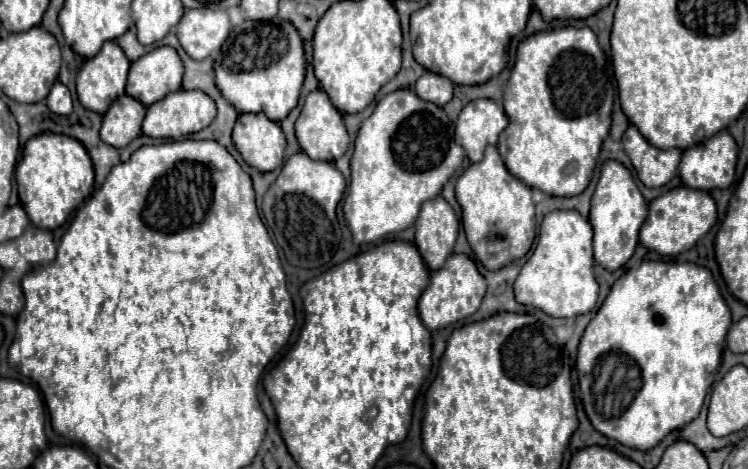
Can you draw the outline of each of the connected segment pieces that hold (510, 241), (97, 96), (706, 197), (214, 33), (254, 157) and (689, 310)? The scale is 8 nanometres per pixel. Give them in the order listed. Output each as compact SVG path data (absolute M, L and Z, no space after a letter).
M488 146L484 158L470 164L460 174L456 182L456 200L462 206L462 224L468 244L476 260L488 270L498 270L530 250L536 236L532 188L522 184L516 176L510 176L496 146Z
M106 42L98 56L86 60L76 78L78 100L84 108L104 114L124 94L130 60L116 42Z
M678 186L650 202L650 212L640 228L640 244L662 256L676 256L692 248L716 222L716 202L708 192Z
M184 10L176 34L188 56L194 60L204 60L222 48L230 34L230 20L224 10Z
M264 112L240 114L232 140L242 158L260 172L270 172L284 162L286 136L280 124L272 122Z
M644 260L638 268L622 274L586 326L578 346L576 372L584 410L592 426L620 444L650 450L668 432L680 430L692 422L716 378L730 324L730 308L720 296L712 272L704 266L692 262Z

